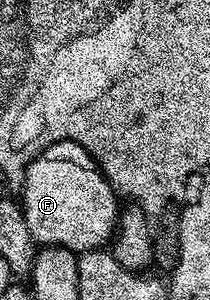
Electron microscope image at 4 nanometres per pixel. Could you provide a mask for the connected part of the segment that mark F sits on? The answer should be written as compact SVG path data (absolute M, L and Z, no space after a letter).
M62 140L56 144L46 145L42 153L27 165L21 191L23 191L23 200L21 199L23 217L36 245L68 248L70 252L76 254L93 252L110 245L115 235L115 226L119 222L121 204L115 201L117 193L111 187L110 179L92 163L83 147L77 142Z

